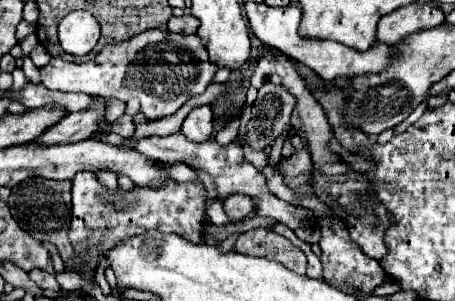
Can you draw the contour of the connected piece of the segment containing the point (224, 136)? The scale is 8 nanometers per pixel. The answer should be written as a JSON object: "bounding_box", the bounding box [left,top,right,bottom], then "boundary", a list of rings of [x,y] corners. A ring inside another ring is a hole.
{"bounding_box":[215,119,240,145],"boundary":[[[240,119],[229,122],[216,135],[215,139],[220,145],[229,145],[237,137],[239,131]]]}

